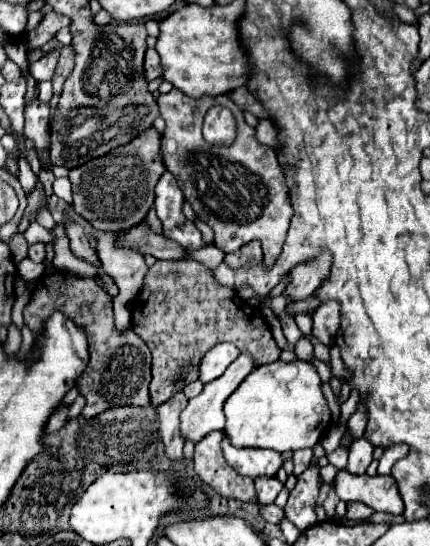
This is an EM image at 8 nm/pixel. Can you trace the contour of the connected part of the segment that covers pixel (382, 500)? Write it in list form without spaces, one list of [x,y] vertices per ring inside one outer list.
[[[342,469],[336,477],[334,489],[340,499],[366,503],[374,511],[384,511],[390,515],[402,515],[404,511],[398,485],[392,475],[352,475]]]

